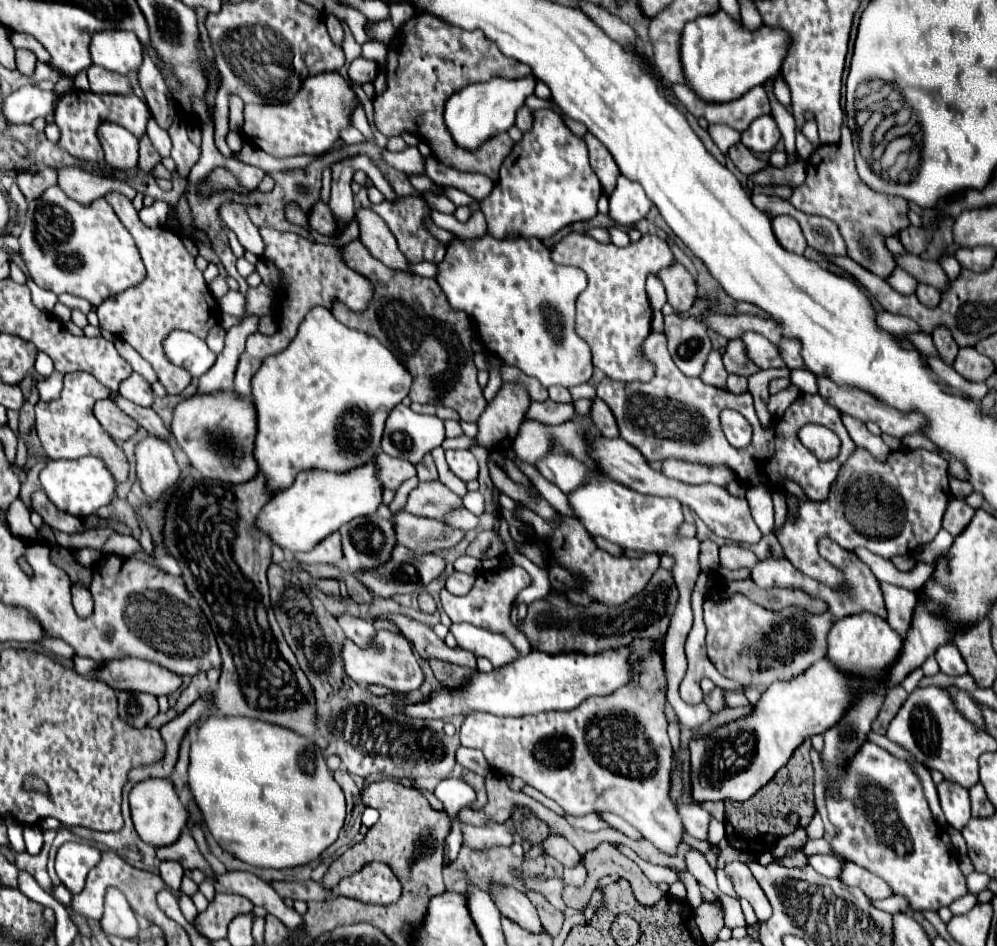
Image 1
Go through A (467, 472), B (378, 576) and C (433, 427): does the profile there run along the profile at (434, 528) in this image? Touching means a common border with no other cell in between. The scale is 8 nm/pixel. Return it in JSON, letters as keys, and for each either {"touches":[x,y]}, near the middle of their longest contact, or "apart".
{"A":"apart","B":{"touches":[414,550]},"C":"apart"}

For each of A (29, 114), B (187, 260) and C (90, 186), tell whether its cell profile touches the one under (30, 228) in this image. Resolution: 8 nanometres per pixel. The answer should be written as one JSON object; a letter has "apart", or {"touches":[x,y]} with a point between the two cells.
{"A":"apart","B":{"touches":[137,248]},"C":{"touches":[77,200]}}

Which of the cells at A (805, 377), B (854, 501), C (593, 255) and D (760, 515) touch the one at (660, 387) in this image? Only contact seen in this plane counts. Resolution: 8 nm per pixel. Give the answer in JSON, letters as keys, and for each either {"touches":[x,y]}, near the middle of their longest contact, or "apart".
{"A":{"touches":[809,393]},"B":{"touches":[833,481]},"C":{"touches":[646,359]},"D":{"touches":[761,486]}}

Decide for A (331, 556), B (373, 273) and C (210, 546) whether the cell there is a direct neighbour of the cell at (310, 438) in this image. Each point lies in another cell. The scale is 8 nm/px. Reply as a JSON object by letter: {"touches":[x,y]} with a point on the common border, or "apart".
{"A":"apart","B":{"touches":[379,342]},"C":{"touches":[264,484]}}

